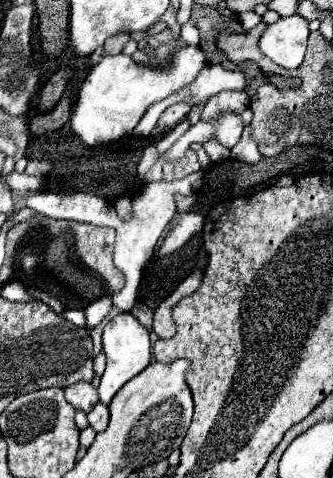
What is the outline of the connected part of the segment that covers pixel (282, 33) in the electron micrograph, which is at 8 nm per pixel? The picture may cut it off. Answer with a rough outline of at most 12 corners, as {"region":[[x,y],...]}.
{"region":[[280,18],[264,30],[258,48],[284,68],[304,60],[308,22]]}

